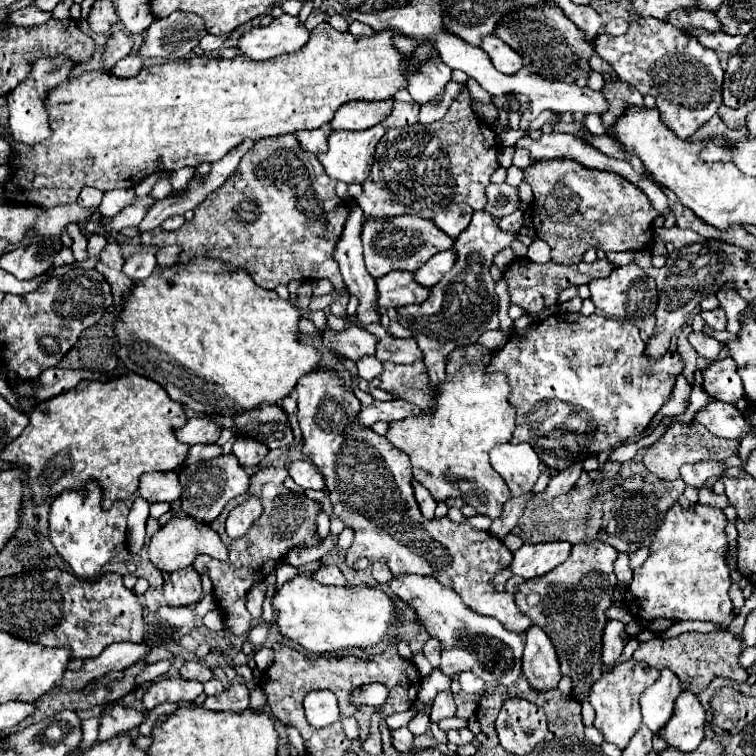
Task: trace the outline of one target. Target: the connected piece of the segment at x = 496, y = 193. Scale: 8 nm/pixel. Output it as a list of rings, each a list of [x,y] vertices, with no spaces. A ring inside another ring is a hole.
[[[488,184],[486,188],[486,210],[492,216],[506,216],[510,212],[514,212],[520,206],[520,196],[518,196],[518,188],[510,186],[510,184]]]

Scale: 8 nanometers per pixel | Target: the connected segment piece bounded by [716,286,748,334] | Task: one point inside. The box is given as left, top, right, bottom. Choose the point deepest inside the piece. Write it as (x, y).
(730, 302)

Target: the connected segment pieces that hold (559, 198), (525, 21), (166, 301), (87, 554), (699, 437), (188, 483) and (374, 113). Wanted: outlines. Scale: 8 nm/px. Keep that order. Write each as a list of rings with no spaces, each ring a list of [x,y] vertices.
[[[538,160],[536,164],[524,170],[524,178],[532,186],[534,200],[536,200],[536,212],[532,216],[536,236],[550,244],[552,260],[558,264],[576,264],[590,248],[604,250],[604,252],[612,252],[612,250],[640,252],[646,250],[648,244],[652,244],[654,240],[652,222],[654,218],[660,216],[660,212],[654,212],[648,196],[644,196],[640,188],[620,178],[618,174],[590,170],[572,160]]]
[[[538,4],[534,8],[512,12],[504,16],[496,36],[516,50],[524,58],[524,66],[534,70],[538,76],[560,82],[576,82],[580,78],[588,78],[592,72],[588,60],[594,54],[594,40],[588,40],[586,34],[574,26],[558,6]]]
[[[196,258],[188,264],[174,264],[174,266],[156,266],[156,270],[152,272],[150,278],[136,282],[136,288],[130,290],[130,294],[126,296],[122,314],[116,322],[116,334],[120,338],[120,350],[118,356],[124,364],[124,368],[128,372],[140,374],[144,378],[150,378],[154,382],[158,382],[172,400],[200,412],[200,414],[220,414],[220,416],[236,416],[240,412],[246,410],[256,410],[262,404],[278,404],[282,402],[286,396],[290,396],[298,384],[298,378],[302,378],[304,374],[318,370],[320,366],[320,352],[302,342],[298,338],[298,322],[300,322],[302,314],[298,312],[298,308],[290,302],[290,300],[282,300],[274,290],[264,290],[258,284],[254,284],[254,280],[244,272],[244,270],[226,270],[222,266],[222,262],[218,260],[210,260],[210,258]]]
[[[88,484],[88,496],[80,492],[64,492],[50,506],[50,542],[58,554],[70,564],[74,574],[82,580],[94,580],[102,566],[110,562],[120,550],[126,548],[126,516],[128,506],[119,501],[110,510],[100,508],[100,486]]]
[[[677,422],[666,431],[656,444],[646,448],[644,464],[658,478],[676,480],[678,478],[678,468],[682,464],[686,464],[686,462],[702,462],[702,460],[726,460],[728,456],[736,454],[738,448],[740,448],[738,440],[718,438],[712,432],[708,432],[704,426],[700,426],[700,424],[694,426],[694,422],[690,422],[690,424]]]
[[[222,454],[218,458],[196,462],[190,466],[184,466],[178,470],[180,486],[182,486],[182,498],[180,498],[180,512],[186,516],[192,516],[196,522],[210,524],[230,502],[232,498],[244,494],[248,490],[248,474],[240,466],[234,454]]]
[[[392,100],[342,104],[330,122],[330,130],[368,130],[380,124],[392,110]]]

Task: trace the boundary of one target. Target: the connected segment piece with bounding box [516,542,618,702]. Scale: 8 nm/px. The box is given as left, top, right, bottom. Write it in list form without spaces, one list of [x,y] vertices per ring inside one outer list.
[[[602,542],[576,544],[572,552],[560,568],[548,572],[548,576],[540,576],[536,580],[526,580],[520,584],[516,592],[518,608],[532,618],[532,622],[542,628],[552,640],[560,670],[564,676],[572,680],[574,692],[578,692],[578,700],[584,702],[590,694],[590,688],[602,676],[602,634],[604,624],[608,622],[606,612],[612,606],[612,592],[616,586],[614,576],[614,560],[618,552]]]

